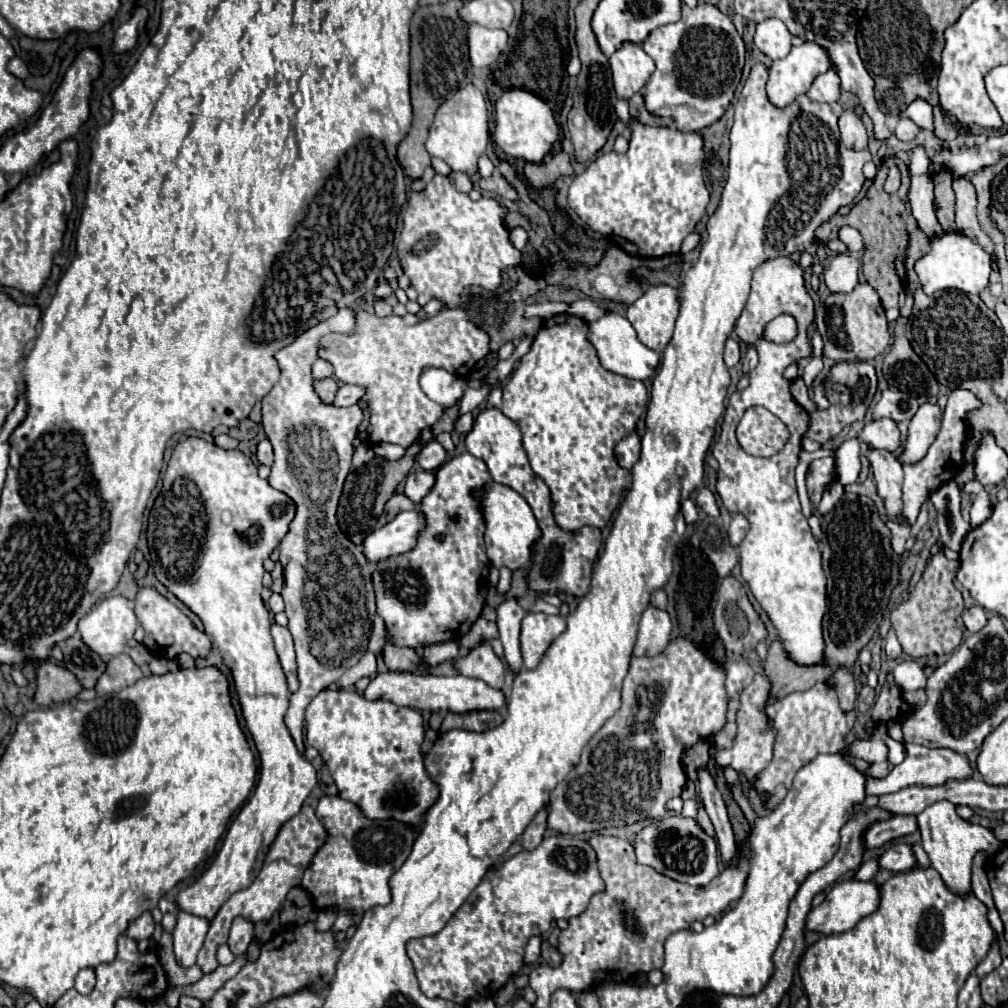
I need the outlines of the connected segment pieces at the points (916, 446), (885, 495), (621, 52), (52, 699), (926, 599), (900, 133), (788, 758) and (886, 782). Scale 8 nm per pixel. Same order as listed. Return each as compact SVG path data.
M925 402L919 406L917 414L909 424L907 446L901 454L901 462L917 462L925 456L927 448L933 444L939 428L941 428L941 408L933 402Z
M867 448L867 458L871 462L871 470L873 470L873 476L877 482L877 492L885 500L887 516L891 518L901 510L903 468L891 452Z
M625 42L623 48L619 48L609 58L609 62L613 70L615 92L621 100L629 100L633 94L641 92L655 70L655 62L651 60L651 56L647 56L641 46L631 42Z
M43 660L37 670L37 688L33 702L39 706L51 706L59 702L67 702L81 692L77 678L65 670L61 664Z
M945 554L933 556L921 580L909 590L907 600L903 600L891 610L891 626L895 628L905 654L913 658L931 654L951 654L961 644L963 632L957 626L957 618L963 610L963 596L955 588L957 568L959 560L949 560Z
M901 118L899 124L895 126L895 136L897 136L899 140L903 140L903 142L913 140L917 134L919 134L919 126L917 126L915 122L911 122L909 118Z
M817 682L813 688L805 692L791 692L781 700L775 700L767 706L767 714L771 716L777 728L777 740L773 746L773 760L771 764L759 774L755 788L757 792L767 792L767 808L777 808L777 804L785 798L787 790L791 788L793 776L801 766L811 762L817 754L833 754L847 748L847 732L851 732L855 724L855 710L841 710L837 692L825 684Z
M905 744L905 746L909 752L907 758L899 766L895 766L887 778L883 778L883 780L869 778L867 794L883 796L883 794L899 792L909 786L937 786L937 784L947 784L949 780L969 780L975 774L975 768L971 766L971 762L967 760L965 754L953 752L949 748L927 748L927 746L919 746L919 744Z

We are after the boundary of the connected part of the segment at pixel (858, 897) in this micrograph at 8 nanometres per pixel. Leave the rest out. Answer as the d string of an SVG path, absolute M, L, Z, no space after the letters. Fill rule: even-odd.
M857 880L837 882L827 892L827 898L823 900L823 904L813 908L807 914L807 930L819 932L819 934L825 934L825 936L847 932L847 930L855 928L861 918L875 912L877 904L879 904L879 886L877 884L873 884L873 882L857 882Z

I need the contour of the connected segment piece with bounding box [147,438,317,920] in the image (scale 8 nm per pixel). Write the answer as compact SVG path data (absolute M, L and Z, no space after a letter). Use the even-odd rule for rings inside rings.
M185 438L173 448L167 470L163 474L163 488L149 514L147 540L155 576L201 618L201 622L205 624L205 632L213 638L225 664L231 668L243 716L261 758L259 784L249 802L241 808L241 812L229 826L221 850L213 858L207 872L201 874L191 886L187 886L177 896L179 910L207 920L213 920L221 904L225 904L225 900L233 892L247 888L253 882L253 876L261 872L261 864L265 862L269 844L273 844L273 840L277 838L281 824L285 824L301 810L303 800L317 784L315 768L297 752L293 738L283 722L283 716L289 708L291 693L287 690L286 677L281 672L281 662L277 660L277 652L273 648L273 638L269 632L269 610L265 608L261 598L263 558L267 558L279 546L281 538L289 530L289 522L293 520L293 516L293 500L287 494L271 488L267 480L259 478L257 466L249 456L245 456L239 450L219 448L217 444L211 444L201 438ZM197 488L207 520L203 520L203 514L197 514Z

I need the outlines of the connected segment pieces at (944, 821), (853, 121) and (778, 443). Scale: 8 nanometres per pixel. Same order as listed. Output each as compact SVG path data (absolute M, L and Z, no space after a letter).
M939 800L939 802L931 804L929 808L925 808L925 812L921 812L917 816L917 824L919 824L919 832L921 832L921 844L931 860L931 866L941 874L947 888L957 894L967 894L971 890L973 856L977 852L997 854L1003 848L1003 842L997 840L997 836L991 830L961 820L955 812L955 806L949 804L947 800Z
M845 110L839 118L839 130L841 130L841 140L847 148L853 150L869 150L869 136L867 128L861 122L861 118L853 110Z
M761 406L749 408L737 426L737 440L751 456L773 456L789 437L785 424Z

